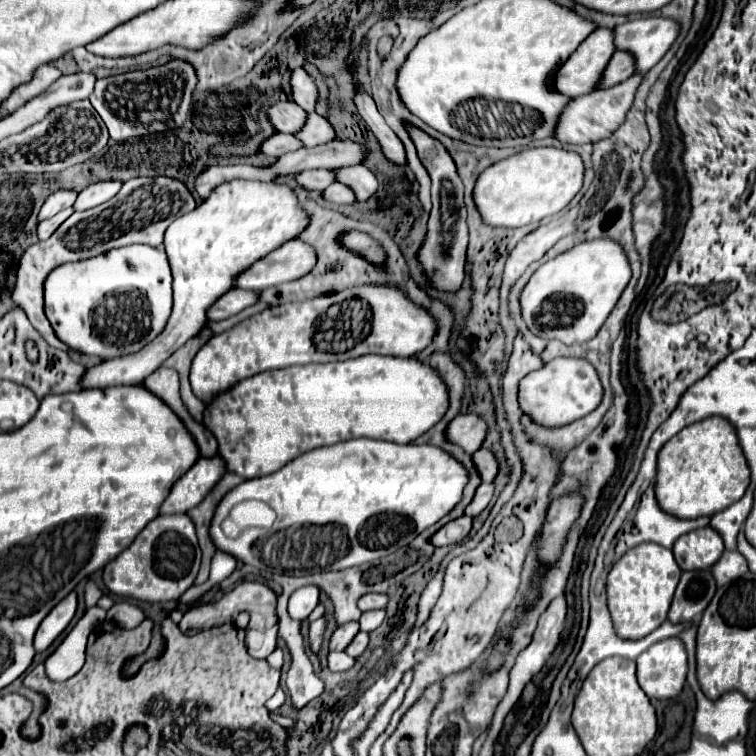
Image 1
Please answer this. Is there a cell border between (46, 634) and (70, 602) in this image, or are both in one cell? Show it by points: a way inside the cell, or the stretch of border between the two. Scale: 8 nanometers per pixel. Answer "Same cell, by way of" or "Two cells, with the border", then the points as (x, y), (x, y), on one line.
Same cell, by way of (57, 625)

